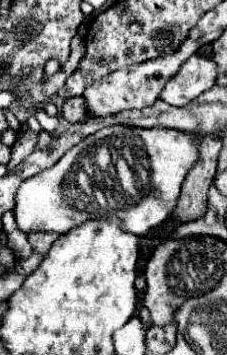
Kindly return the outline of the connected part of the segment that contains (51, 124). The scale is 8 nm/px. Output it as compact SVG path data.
M36 107L36 109L34 109L34 115L36 115L36 119L40 121L42 129L46 129L46 131L56 131L58 125L60 125L60 119L58 119L58 117L50 117L42 107Z

